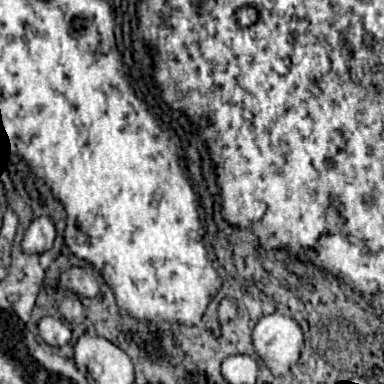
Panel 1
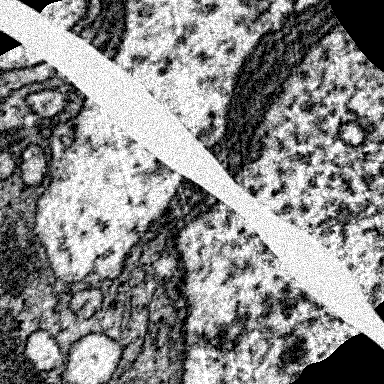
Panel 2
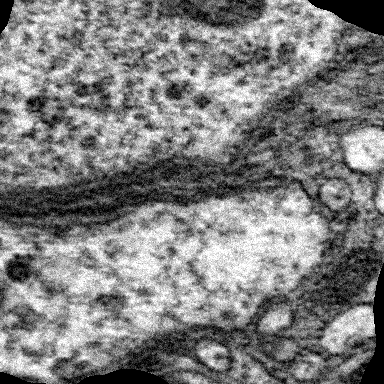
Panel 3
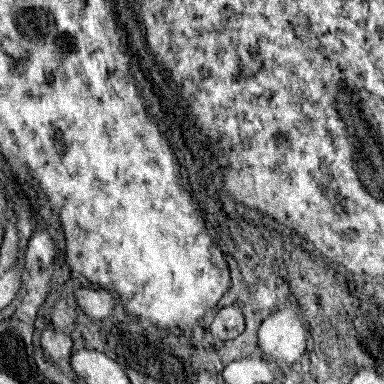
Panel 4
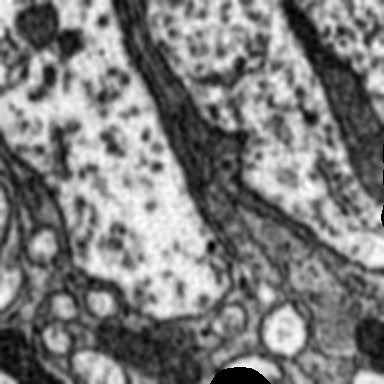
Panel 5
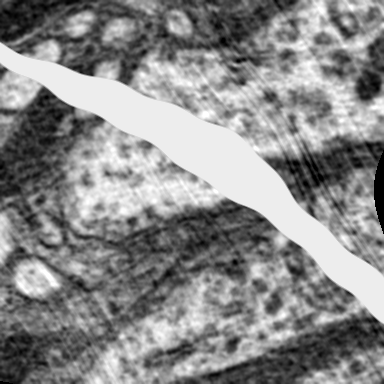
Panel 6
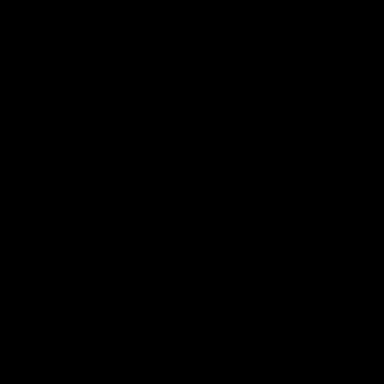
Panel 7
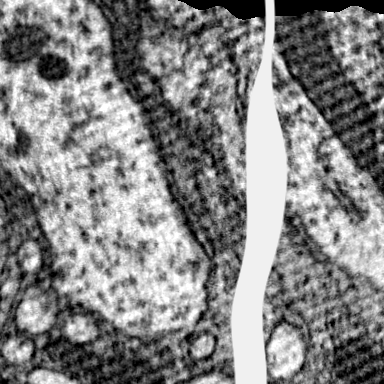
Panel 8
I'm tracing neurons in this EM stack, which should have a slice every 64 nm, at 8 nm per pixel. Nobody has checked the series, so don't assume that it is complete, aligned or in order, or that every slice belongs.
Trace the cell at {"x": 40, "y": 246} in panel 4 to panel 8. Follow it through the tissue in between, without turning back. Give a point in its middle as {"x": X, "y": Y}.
{"x": 31, "y": 257}

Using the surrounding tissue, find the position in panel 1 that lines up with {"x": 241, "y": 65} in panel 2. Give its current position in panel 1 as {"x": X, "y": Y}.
{"x": 130, "y": 81}

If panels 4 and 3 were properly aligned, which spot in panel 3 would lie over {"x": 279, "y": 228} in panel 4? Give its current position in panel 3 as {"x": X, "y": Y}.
{"x": 258, "y": 117}

